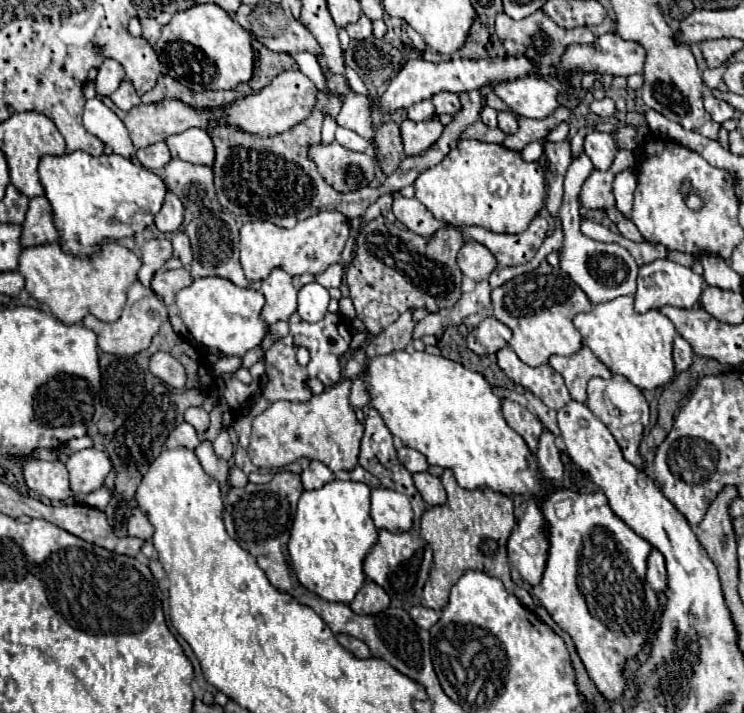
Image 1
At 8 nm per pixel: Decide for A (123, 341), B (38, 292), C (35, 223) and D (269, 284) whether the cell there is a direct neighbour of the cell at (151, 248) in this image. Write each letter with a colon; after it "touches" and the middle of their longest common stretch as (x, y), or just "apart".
A: touches (142, 284)
B: touches (141, 264)
C: apart
D: apart

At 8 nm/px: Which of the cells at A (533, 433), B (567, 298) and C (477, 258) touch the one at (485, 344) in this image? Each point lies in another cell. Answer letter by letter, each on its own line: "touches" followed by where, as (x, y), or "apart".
A: apart
B: touches (506, 327)
C: apart

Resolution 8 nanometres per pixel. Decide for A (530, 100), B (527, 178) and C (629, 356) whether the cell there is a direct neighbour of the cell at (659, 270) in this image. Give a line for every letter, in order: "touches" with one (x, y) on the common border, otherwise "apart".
A: apart
B: apart
C: touches (640, 312)

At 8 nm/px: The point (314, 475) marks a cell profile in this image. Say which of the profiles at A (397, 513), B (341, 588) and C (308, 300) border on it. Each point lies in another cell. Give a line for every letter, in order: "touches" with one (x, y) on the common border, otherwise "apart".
A: apart
B: touches (320, 487)
C: apart

